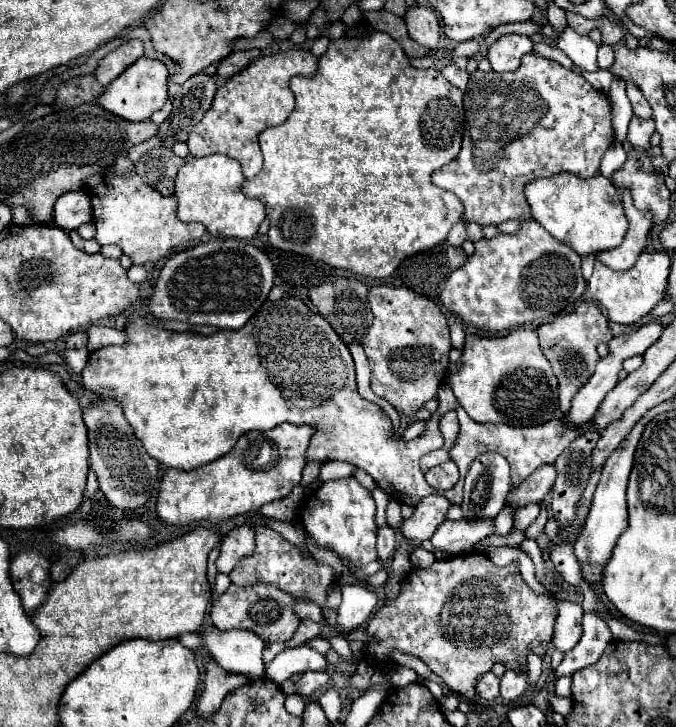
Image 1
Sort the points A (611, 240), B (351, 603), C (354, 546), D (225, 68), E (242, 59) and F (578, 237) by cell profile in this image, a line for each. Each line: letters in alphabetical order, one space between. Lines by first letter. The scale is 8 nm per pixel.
A F
B
C
D E

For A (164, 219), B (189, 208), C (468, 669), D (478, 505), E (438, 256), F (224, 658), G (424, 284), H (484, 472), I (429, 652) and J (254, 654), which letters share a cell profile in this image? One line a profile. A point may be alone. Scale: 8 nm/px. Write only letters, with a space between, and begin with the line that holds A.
A
B
C I
D H
E G
F J

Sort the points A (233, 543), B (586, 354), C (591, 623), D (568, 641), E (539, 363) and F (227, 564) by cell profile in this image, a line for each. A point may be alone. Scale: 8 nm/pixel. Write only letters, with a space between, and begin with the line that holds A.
A F
B
C
D
E

